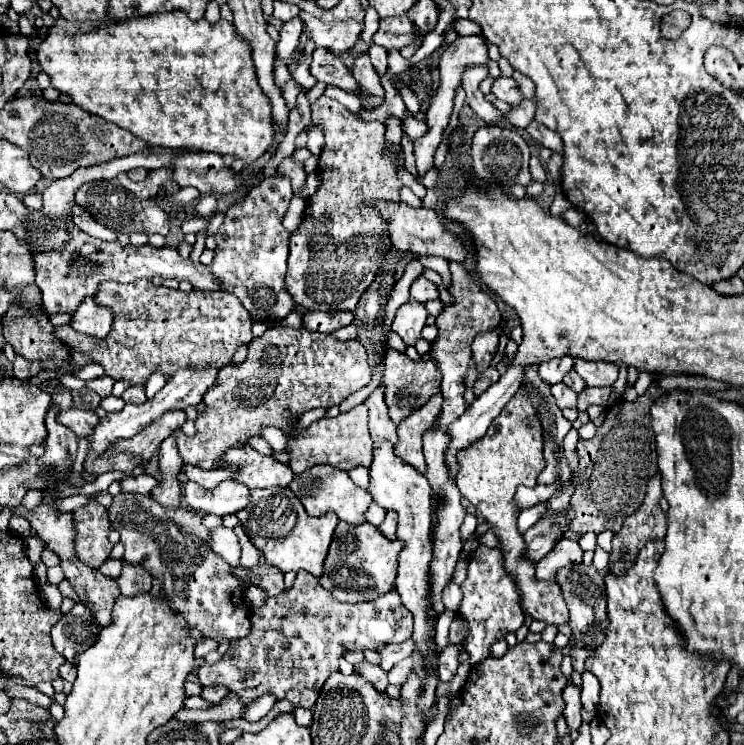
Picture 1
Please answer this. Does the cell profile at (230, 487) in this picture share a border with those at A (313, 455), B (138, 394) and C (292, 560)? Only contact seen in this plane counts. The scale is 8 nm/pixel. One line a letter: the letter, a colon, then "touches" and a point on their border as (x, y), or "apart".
A: apart
B: apart
C: touches (248, 504)

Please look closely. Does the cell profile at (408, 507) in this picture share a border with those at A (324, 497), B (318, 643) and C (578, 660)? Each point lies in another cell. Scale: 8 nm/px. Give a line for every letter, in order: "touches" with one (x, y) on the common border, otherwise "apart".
A: touches (370, 495)
B: touches (406, 609)
C: apart

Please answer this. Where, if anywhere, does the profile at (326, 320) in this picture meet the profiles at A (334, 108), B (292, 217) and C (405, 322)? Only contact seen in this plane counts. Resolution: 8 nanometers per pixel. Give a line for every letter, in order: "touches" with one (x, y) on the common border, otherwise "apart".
A: touches (331, 310)
B: apart
C: apart

